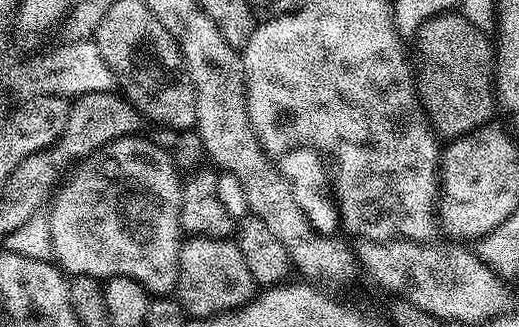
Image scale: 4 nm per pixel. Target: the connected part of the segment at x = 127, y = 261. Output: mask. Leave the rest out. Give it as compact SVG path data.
M135 134L113 140L102 149L96 151L88 158L82 160L67 180L57 189L48 210L48 222L50 232L50 245L53 257L59 267L69 275L96 277L107 280L112 277L132 277L145 286L151 295L171 295L176 289L179 280L179 258L182 249L184 233L179 226L180 202L182 201L183 179L180 178L180 170L175 157L169 154L156 143L142 138L143 135Z

